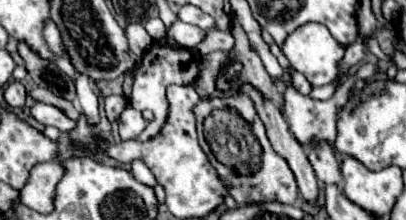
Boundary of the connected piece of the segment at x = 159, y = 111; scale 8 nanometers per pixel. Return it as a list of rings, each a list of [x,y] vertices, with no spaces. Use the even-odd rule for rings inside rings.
[[[152,43],[152,47],[144,53],[142,63],[134,71],[134,89],[130,95],[130,105],[138,111],[150,109],[154,113],[154,119],[146,125],[142,131],[140,139],[146,141],[158,133],[158,129],[166,123],[169,113],[169,103],[166,97],[166,88],[168,85],[186,85],[194,83],[200,77],[200,59],[196,57],[194,51],[184,49],[184,47],[170,47],[170,45],[160,45]],[[188,57],[194,57],[188,61]]]

